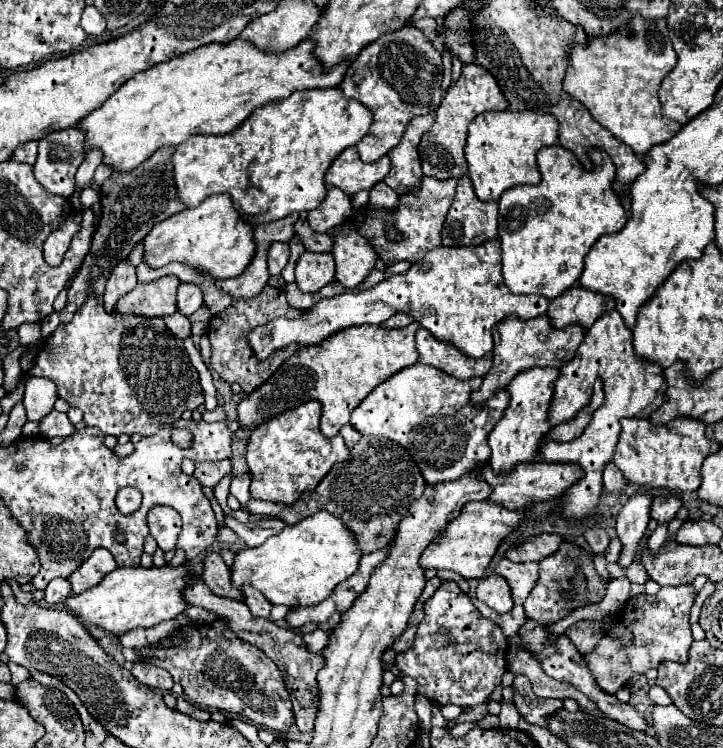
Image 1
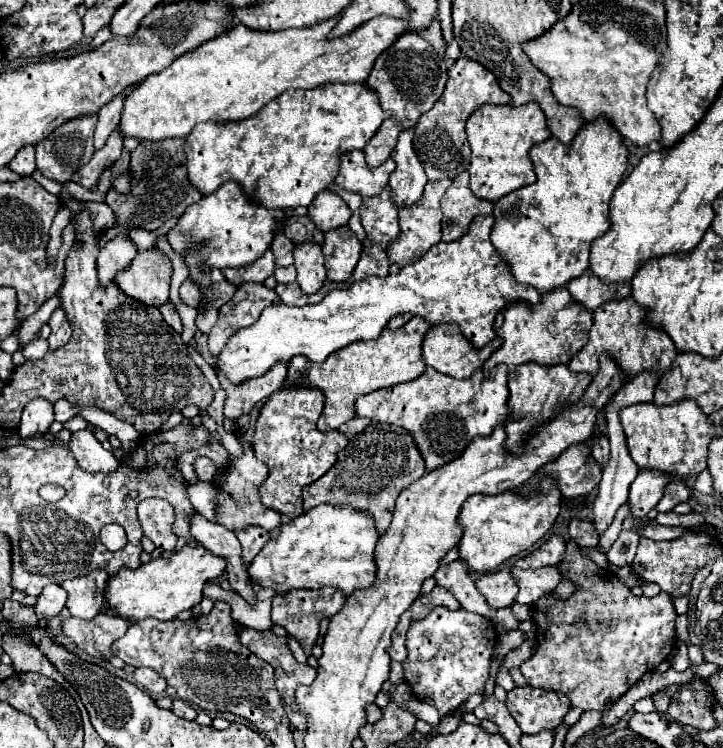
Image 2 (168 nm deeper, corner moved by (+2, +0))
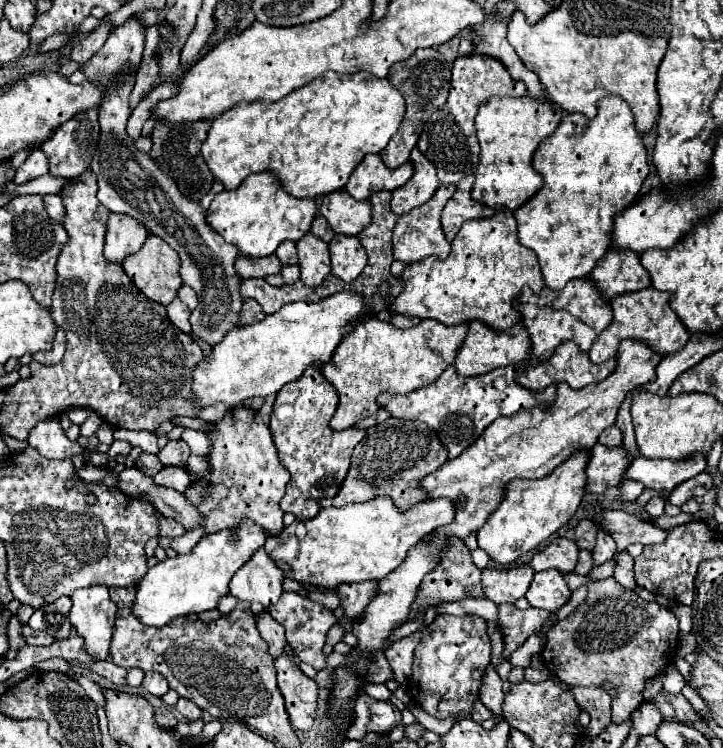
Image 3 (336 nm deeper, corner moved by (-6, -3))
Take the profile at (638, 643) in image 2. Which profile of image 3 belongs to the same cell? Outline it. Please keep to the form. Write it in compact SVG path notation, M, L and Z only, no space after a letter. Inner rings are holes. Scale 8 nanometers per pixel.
M568 573L564 579L570 589L588 585L588 597L546 633L542 661L554 677L572 687L612 683L618 689L618 695L612 699L612 721L622 723L644 701L642 691L646 681L672 663L678 647L678 619L656 601L648 603L622 587L614 577L588 581L586 575Z

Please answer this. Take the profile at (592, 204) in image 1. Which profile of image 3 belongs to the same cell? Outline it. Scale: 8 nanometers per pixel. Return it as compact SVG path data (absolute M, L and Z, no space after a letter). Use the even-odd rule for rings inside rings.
M608 95L600 99L598 115L594 119L588 119L582 113L566 113L556 131L534 151L532 167L542 175L544 185L528 203L514 211L518 221L518 241L536 253L544 283L550 289L560 291L570 279L586 277L594 269L596 261L608 251L612 243L614 217L636 201L650 171L646 147L636 131L630 105L620 95Z

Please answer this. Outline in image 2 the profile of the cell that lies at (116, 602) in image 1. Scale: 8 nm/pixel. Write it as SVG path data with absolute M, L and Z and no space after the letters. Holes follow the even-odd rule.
M186 544L180 552L174 552L170 558L150 560L148 564L138 566L136 570L122 568L106 582L104 602L120 618L158 618L172 620L178 612L194 608L202 600L202 586L206 580L214 580L226 568L226 560L212 556L202 544Z

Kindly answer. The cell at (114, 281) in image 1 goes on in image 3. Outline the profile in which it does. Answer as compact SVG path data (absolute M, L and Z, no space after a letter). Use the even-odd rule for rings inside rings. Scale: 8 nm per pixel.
M110 213L106 221L106 245L104 257L112 263L122 263L126 255L136 253L148 237L146 227L130 215Z

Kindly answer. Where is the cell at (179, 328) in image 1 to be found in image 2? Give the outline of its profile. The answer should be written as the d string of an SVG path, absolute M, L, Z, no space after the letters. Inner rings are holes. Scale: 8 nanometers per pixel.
M170 302L162 304L160 312L162 312L162 316L164 316L164 320L166 320L168 326L172 326L176 332L182 332L182 322L180 322L180 316L178 316L174 304L170 304Z

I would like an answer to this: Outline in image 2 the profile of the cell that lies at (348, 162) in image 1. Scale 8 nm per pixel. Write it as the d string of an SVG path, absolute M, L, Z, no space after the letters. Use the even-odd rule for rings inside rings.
M362 150L346 152L340 156L340 172L334 184L348 192L356 192L360 196L376 196L388 184L388 178L394 168L396 164L392 158L388 158L378 168L368 168Z

